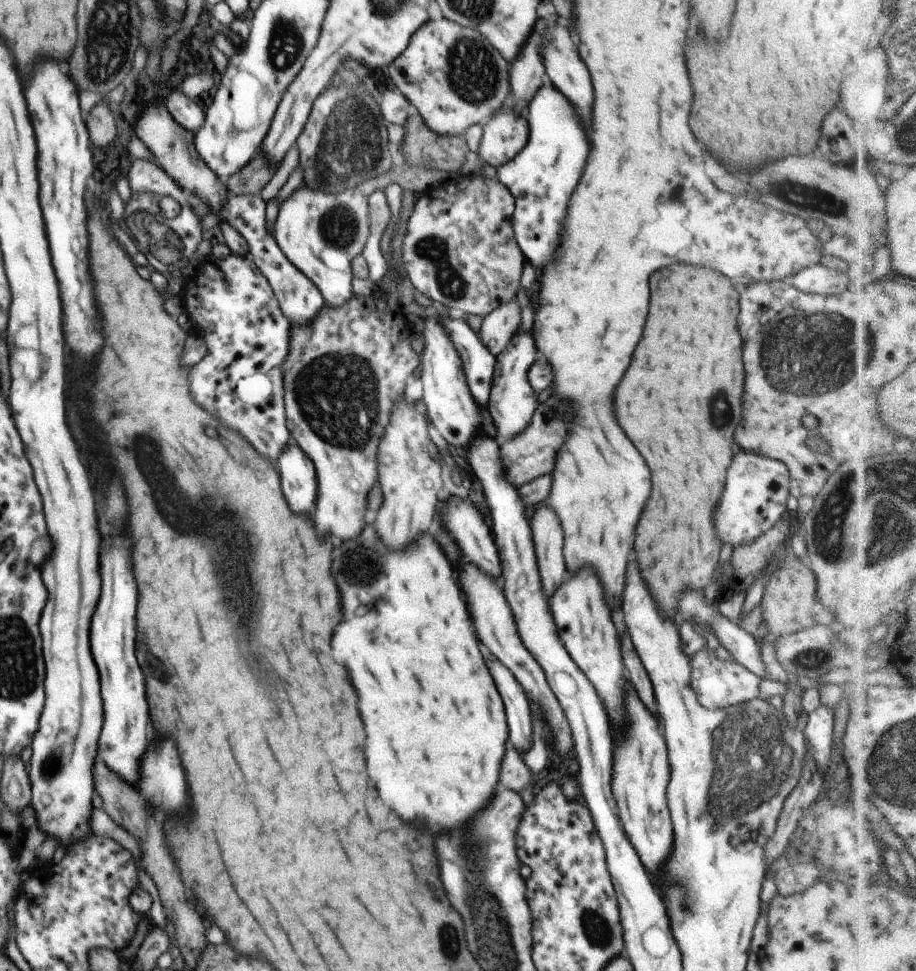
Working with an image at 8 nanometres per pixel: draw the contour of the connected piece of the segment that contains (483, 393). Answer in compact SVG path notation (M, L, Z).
M444 315L439 316L436 320L439 320L444 332L449 334L454 348L462 359L463 369L472 396L479 405L486 407L489 401L491 380L496 364L495 356L484 346L484 343L480 340L479 333L472 331L472 328L463 319Z

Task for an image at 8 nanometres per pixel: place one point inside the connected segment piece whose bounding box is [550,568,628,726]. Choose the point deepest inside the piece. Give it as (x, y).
(579, 608)

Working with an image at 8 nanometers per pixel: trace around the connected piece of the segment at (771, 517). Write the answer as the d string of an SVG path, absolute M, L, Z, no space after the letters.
M746 451L738 452L728 468L726 486L714 510L714 526L721 546L730 544L733 549L752 544L786 516L789 480L789 470L783 462Z

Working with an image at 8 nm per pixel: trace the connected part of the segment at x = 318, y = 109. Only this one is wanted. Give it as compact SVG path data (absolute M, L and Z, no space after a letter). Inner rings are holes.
M362 82L354 86L330 85L314 101L295 142L299 148L299 166L304 168L303 186L340 192L382 175L377 167L382 158L380 128L383 122L380 105Z

